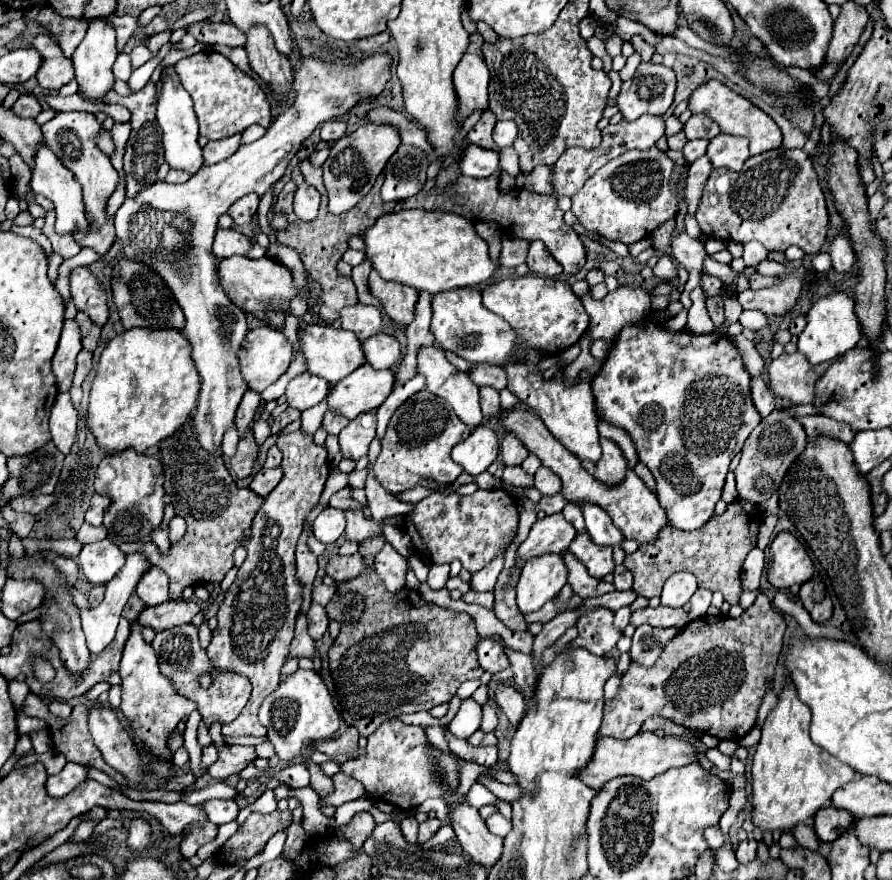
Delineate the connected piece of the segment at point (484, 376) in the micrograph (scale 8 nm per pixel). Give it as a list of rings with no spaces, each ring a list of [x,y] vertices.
[[[477,364],[469,376],[477,386],[493,386],[497,390],[503,390],[507,386],[505,370],[497,368],[497,366],[491,366],[491,364],[489,366]]]

